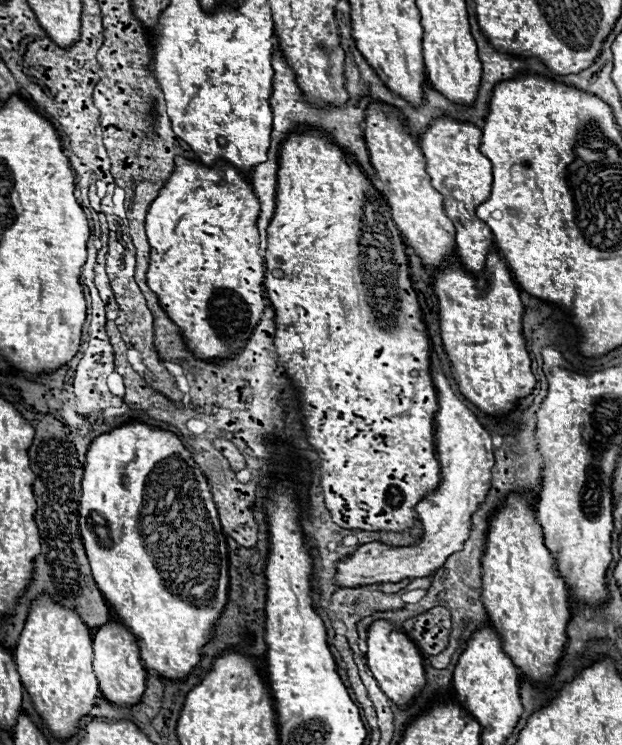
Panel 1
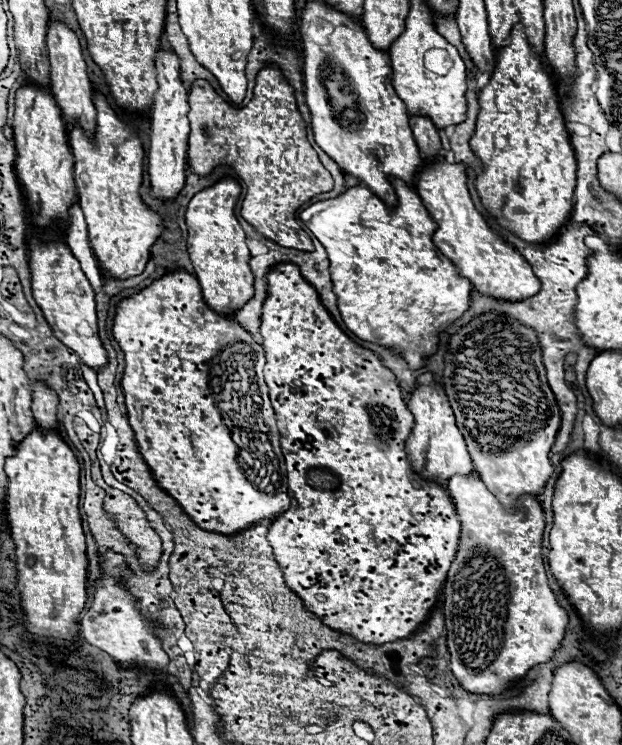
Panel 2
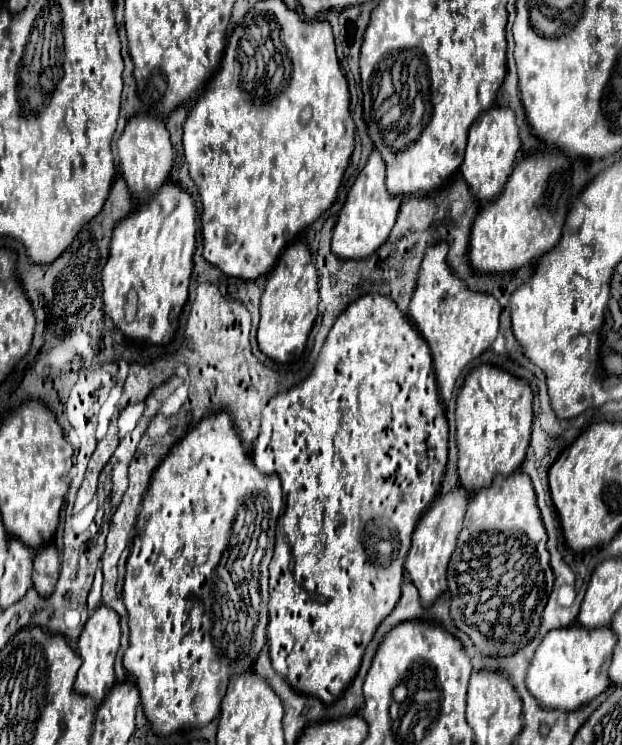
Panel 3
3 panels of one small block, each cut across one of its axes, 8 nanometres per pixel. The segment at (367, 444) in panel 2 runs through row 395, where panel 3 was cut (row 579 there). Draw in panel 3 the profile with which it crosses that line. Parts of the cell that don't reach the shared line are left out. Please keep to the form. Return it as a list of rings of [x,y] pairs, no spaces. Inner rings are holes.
[[[366,294],[344,310],[344,314],[332,326],[310,376],[298,386],[290,388],[286,394],[276,394],[264,406],[260,436],[254,442],[252,460],[260,472],[278,474],[282,480],[282,490],[284,490],[284,514],[282,514],[284,536],[276,536],[274,558],[270,562],[268,646],[270,646],[272,666],[278,674],[282,674],[288,680],[288,684],[294,690],[302,694],[318,696],[322,702],[330,704],[348,688],[348,684],[352,682],[352,678],[356,676],[360,668],[360,660],[364,656],[368,642],[372,640],[374,630],[400,600],[402,568],[404,568],[406,554],[410,550],[412,532],[416,528],[416,522],[424,514],[424,510],[430,506],[430,502],[438,494],[440,480],[442,480],[446,460],[448,460],[448,422],[446,422],[444,406],[440,404],[430,350],[422,334],[418,334],[412,320],[398,310],[394,300],[378,296],[378,294]]]

